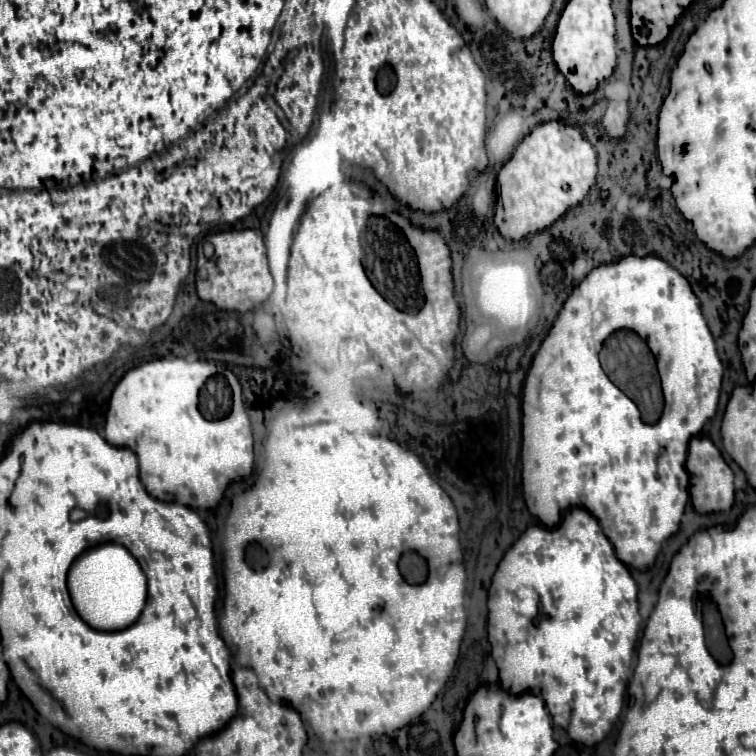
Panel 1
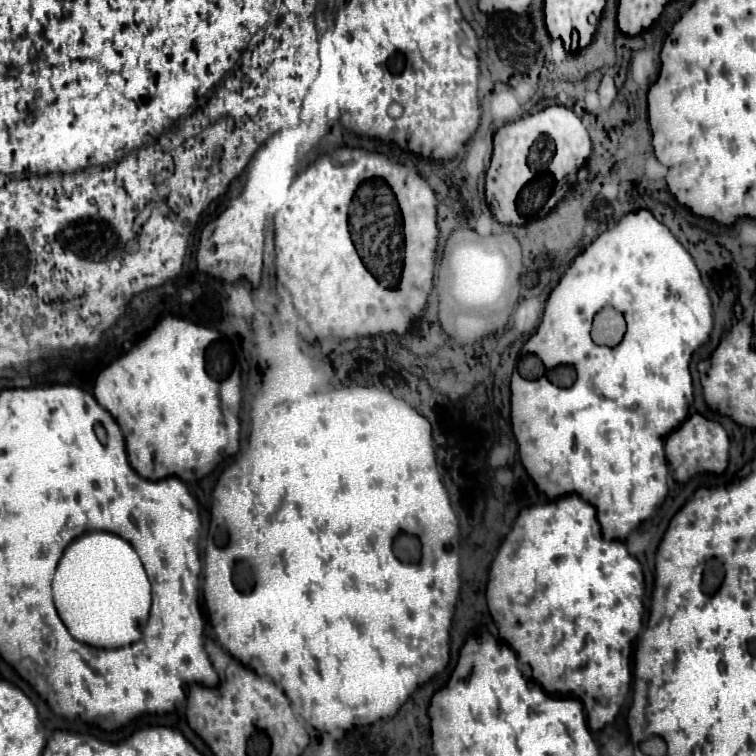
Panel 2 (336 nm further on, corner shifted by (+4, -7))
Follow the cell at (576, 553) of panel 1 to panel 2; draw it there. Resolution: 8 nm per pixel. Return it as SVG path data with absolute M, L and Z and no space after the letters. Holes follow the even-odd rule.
M570 494L564 498L558 498L554 502L546 502L546 504L538 504L532 508L526 508L520 512L520 516L516 518L510 534L506 536L508 540L504 540L504 544L500 546L492 568L490 568L490 580L488 580L488 588L486 588L486 602L488 602L488 610L490 616L494 620L494 624L500 630L500 640L504 644L508 644L516 654L518 660L530 666L530 672L534 676L534 680L548 692L554 696L562 696L562 698L576 698L582 702L586 716L588 716L588 724L592 732L598 732L604 728L604 724L612 722L622 706L622 702L628 696L630 690L630 682L632 682L632 670L630 670L630 658L632 658L632 648L634 642L638 638L638 632L642 628L642 596L644 596L644 578L642 578L642 566L636 558L632 558L626 550L624 542L618 540L604 540L602 532L600 532L600 524L596 520L596 510L584 502L580 496Z

